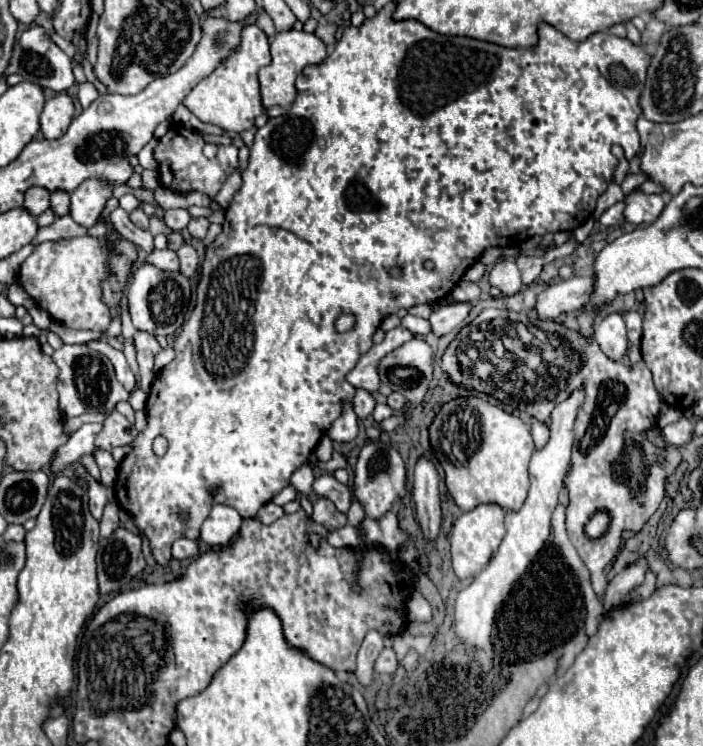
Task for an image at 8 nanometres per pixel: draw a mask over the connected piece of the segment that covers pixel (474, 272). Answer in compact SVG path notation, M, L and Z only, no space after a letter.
M477 261L466 271L462 279L470 282L478 282L483 277L485 271L486 266L482 262Z

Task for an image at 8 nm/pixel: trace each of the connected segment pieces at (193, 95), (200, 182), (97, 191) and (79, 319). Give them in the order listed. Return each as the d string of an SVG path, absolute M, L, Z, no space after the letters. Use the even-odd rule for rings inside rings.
M248 23L242 27L240 43L222 63L206 77L202 79L182 101L186 109L190 109L200 121L212 123L222 127L230 133L242 133L254 125L254 119L264 113L262 101L260 101L260 89L258 89L258 69L270 63L270 47L266 33L254 25Z
M174 123L170 125L168 133L158 139L158 147L154 151L154 157L160 165L160 181L164 187L178 191L178 193L192 193L192 191L200 191L204 195L208 195L210 199L214 199L214 195L220 191L224 179L234 171L234 167L238 165L238 149L234 145L218 145L218 155L214 159L206 159L202 153L204 147L204 139L198 131L188 131L182 125Z
M86 179L70 195L70 215L82 227L92 227L100 221L104 203L110 199L112 187L104 181Z
M74 237L74 239L60 239L60 241L48 241L34 247L32 255L26 257L26 261L20 265L20 285L24 291L42 307L48 311L56 321L72 327L72 329L88 329L88 331L104 331L110 325L110 313L108 307L102 303L100 295L100 281L106 277L106 249L96 237Z

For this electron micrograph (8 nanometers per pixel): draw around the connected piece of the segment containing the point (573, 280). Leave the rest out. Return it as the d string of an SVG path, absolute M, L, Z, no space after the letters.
M570 277L568 281L558 281L548 285L536 299L534 311L542 319L556 319L560 313L570 313L582 309L590 301L594 277Z

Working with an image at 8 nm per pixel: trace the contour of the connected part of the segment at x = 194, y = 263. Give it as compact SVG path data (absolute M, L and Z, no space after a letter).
M184 241L184 245L176 253L180 257L180 273L186 277L192 277L198 269L198 263L200 263L196 249L188 241Z

